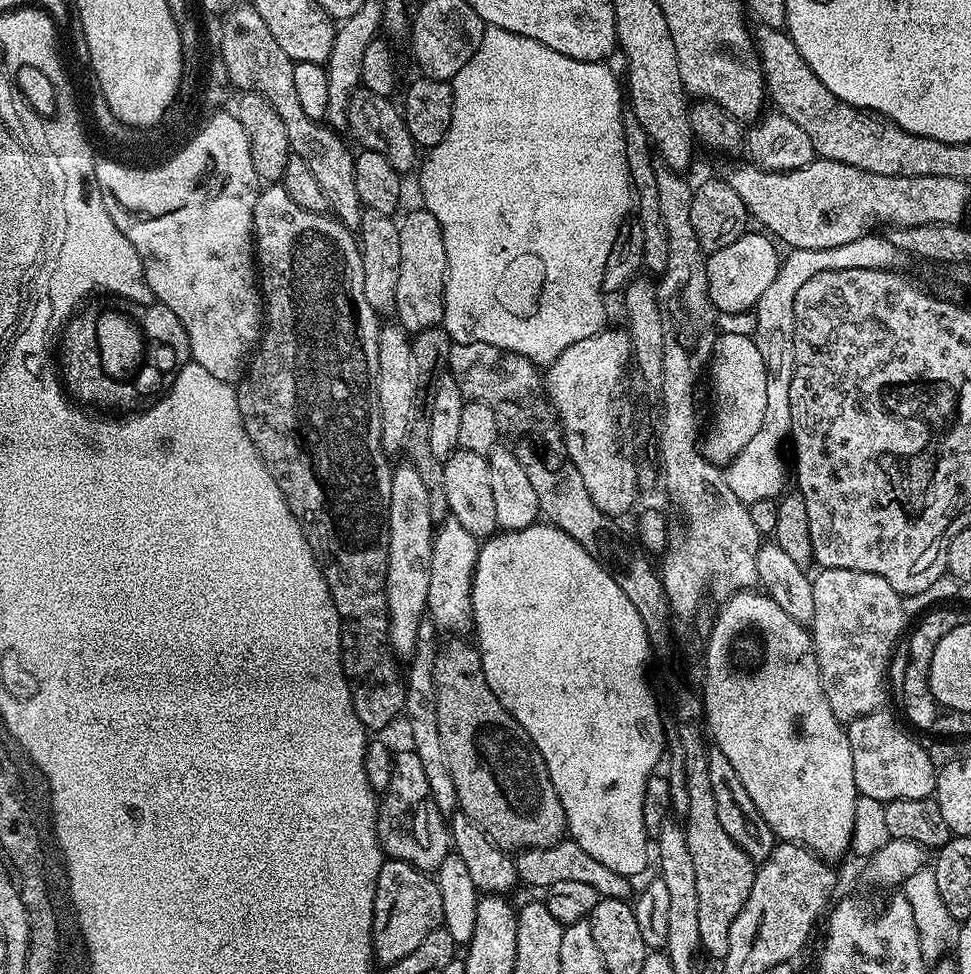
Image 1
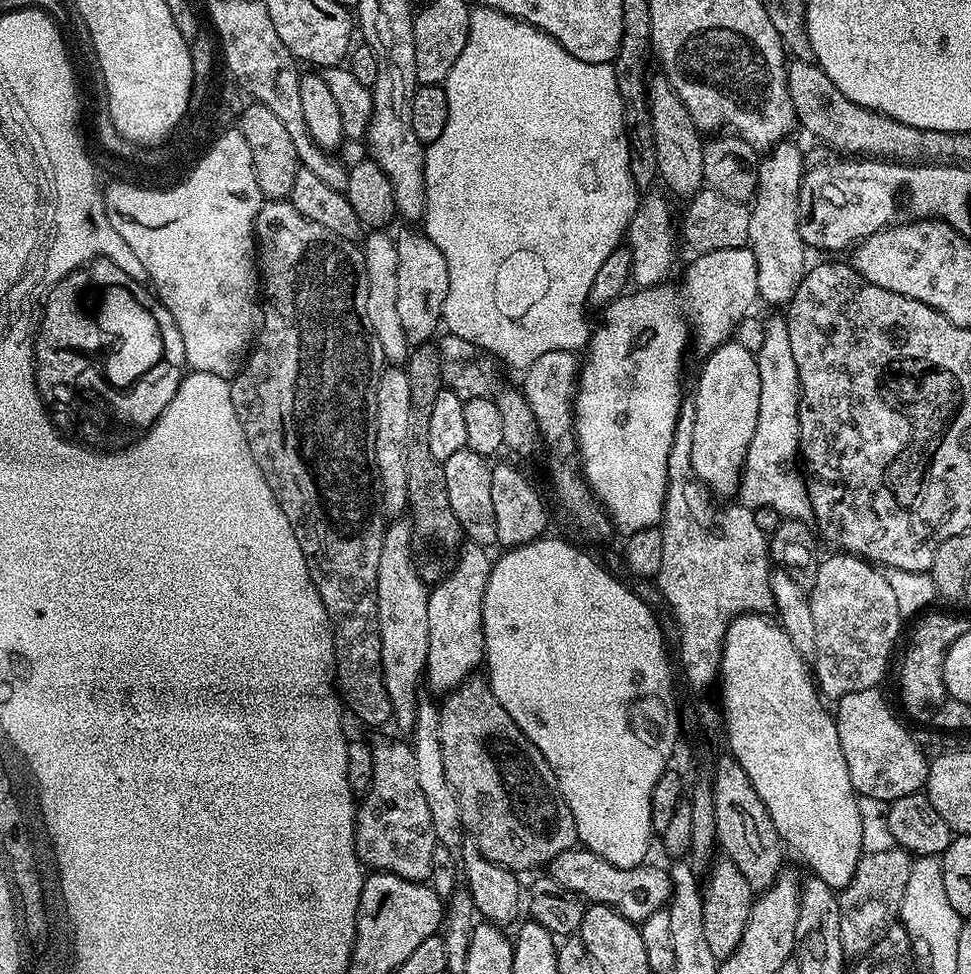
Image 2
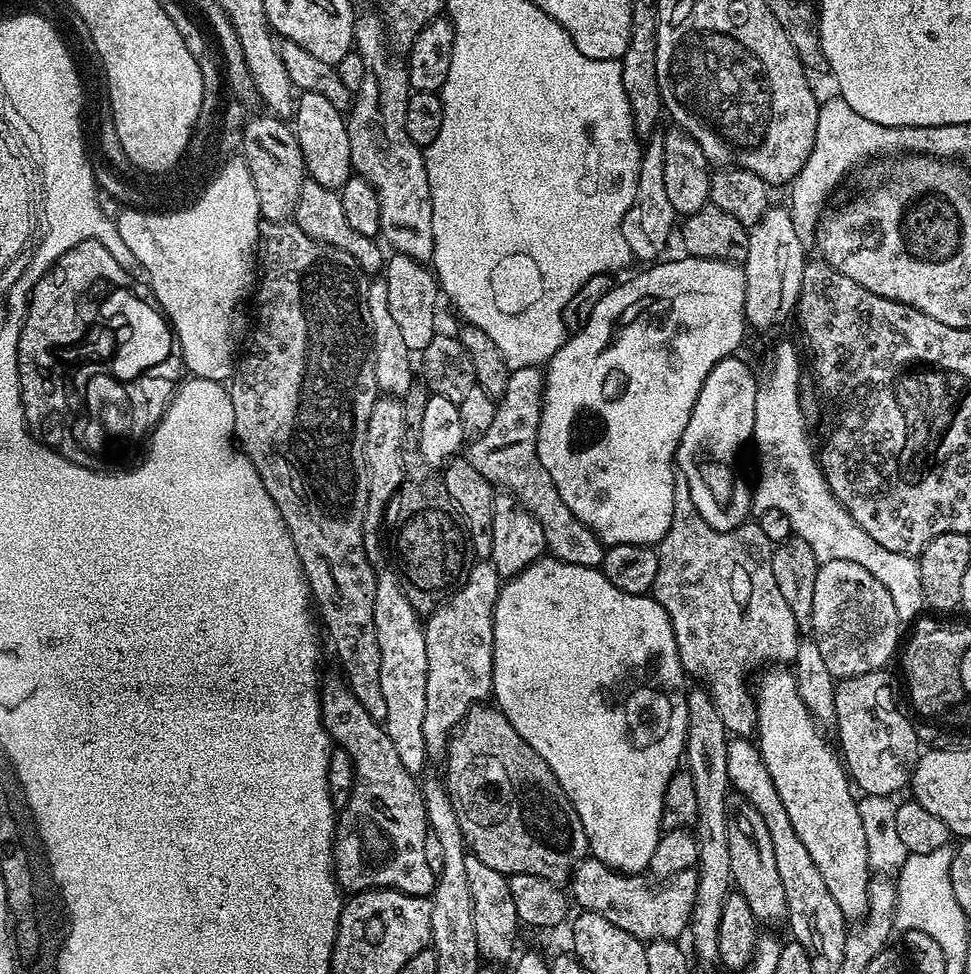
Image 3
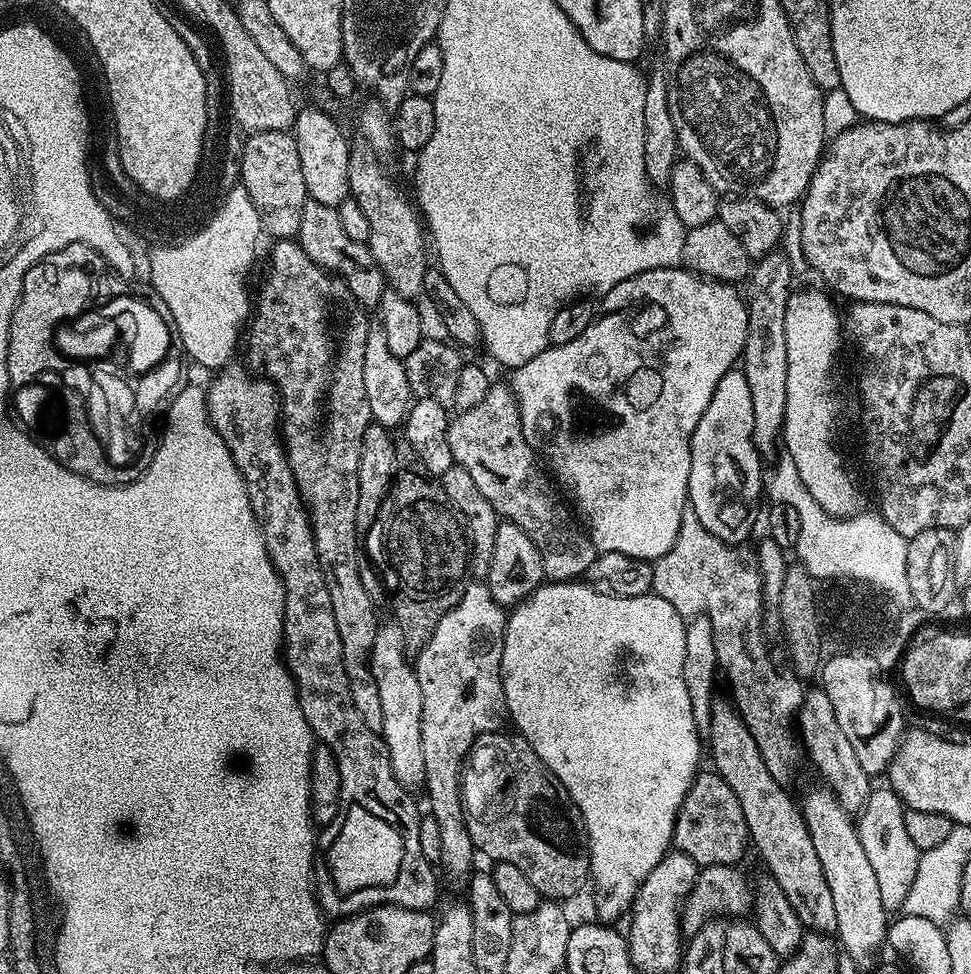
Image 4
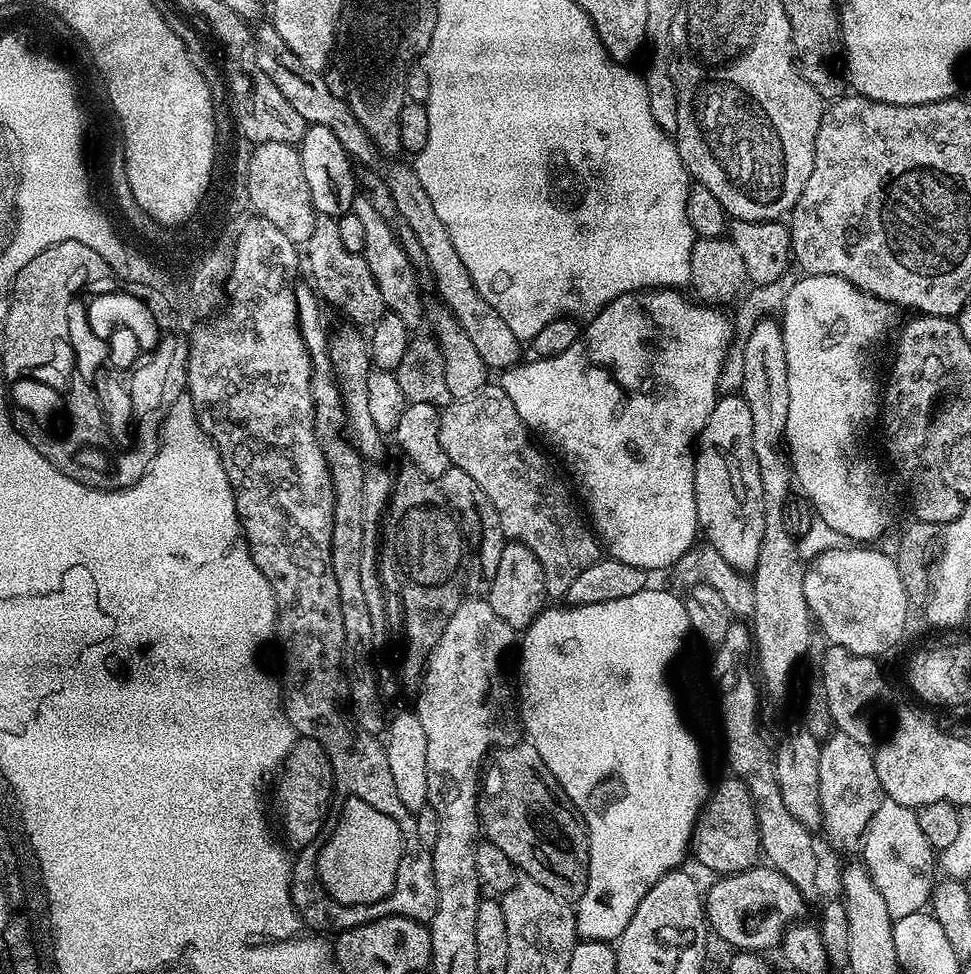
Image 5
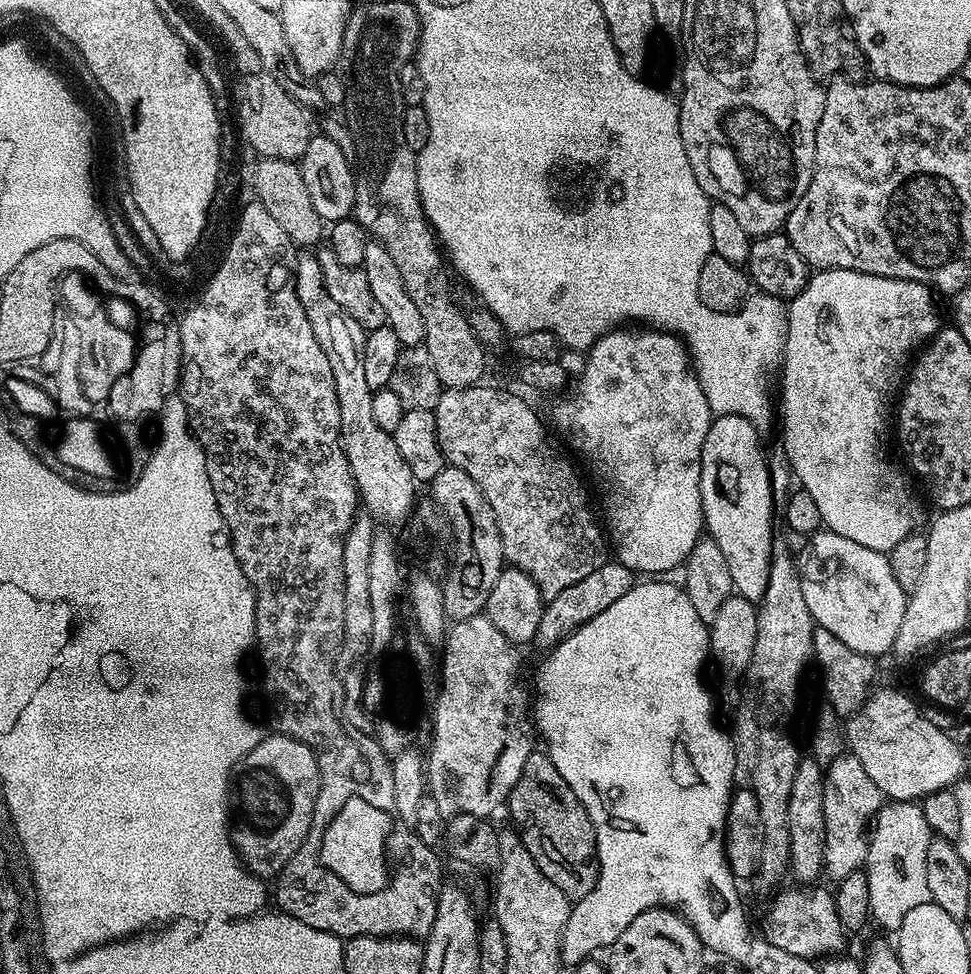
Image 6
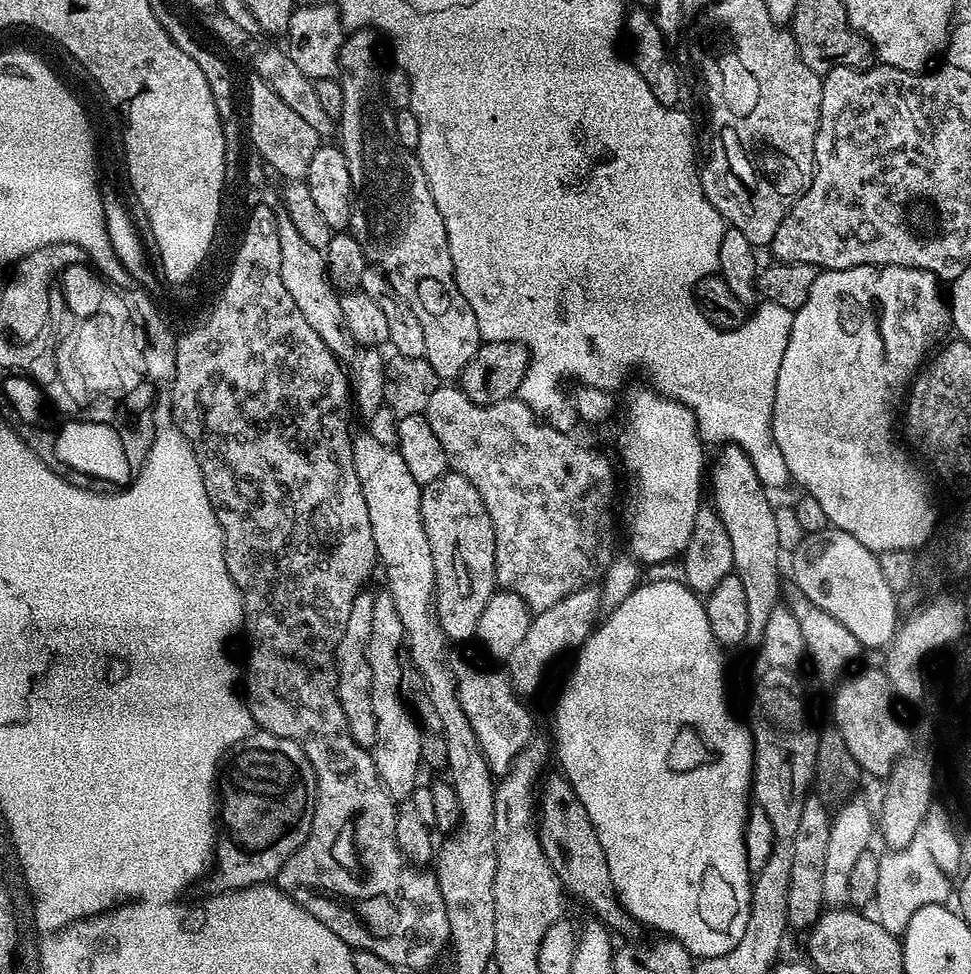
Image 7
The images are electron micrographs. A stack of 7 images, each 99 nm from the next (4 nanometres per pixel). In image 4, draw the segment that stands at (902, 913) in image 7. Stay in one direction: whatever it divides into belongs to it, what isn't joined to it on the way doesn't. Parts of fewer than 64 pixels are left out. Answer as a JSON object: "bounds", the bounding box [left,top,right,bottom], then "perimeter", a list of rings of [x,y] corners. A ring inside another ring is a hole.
{"bounds":[858,786,921,914],"perimeter":[[[891,786],[883,787],[873,787],[859,815],[858,827],[862,847],[866,849],[866,858],[870,858],[870,867],[878,877],[878,891],[882,893],[882,906],[890,914],[896,914],[903,909],[906,894],[910,894],[910,886],[914,886],[921,851],[906,830],[904,801]]]}

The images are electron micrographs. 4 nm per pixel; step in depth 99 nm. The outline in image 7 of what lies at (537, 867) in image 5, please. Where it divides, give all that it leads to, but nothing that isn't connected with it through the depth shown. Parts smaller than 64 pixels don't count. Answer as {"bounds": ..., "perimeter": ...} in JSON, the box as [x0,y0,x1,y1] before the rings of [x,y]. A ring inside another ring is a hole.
{"bounds":[538,774,638,938],"perimeter":[[[563,774],[555,775],[543,777],[542,791],[538,796],[538,831],[542,850],[550,866],[556,871],[561,885],[569,893],[572,891],[578,896],[582,903],[589,904],[596,911],[595,919],[599,923],[609,930],[617,933],[620,931],[624,938],[635,937],[632,935],[638,929],[637,921],[633,920],[616,897],[616,887],[610,878],[610,866],[606,862],[602,842],[598,842],[598,834],[586,814],[586,806],[582,806],[582,802],[574,794],[569,780]]]}

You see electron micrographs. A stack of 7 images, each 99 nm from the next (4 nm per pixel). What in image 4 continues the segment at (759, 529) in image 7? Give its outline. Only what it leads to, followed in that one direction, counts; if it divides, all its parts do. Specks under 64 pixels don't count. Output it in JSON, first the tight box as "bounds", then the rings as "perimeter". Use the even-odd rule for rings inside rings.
{"bounds":[688,370,762,545],"perimeter":[[[733,370],[722,374],[722,382],[714,389],[714,398],[706,406],[706,414],[698,418],[698,426],[690,440],[690,482],[688,483],[688,502],[690,511],[714,534],[727,544],[743,545],[744,540],[756,528],[756,511],[762,498],[762,457],[756,451],[752,435],[754,434],[754,406],[750,402],[750,386],[746,383],[743,370]]]}

